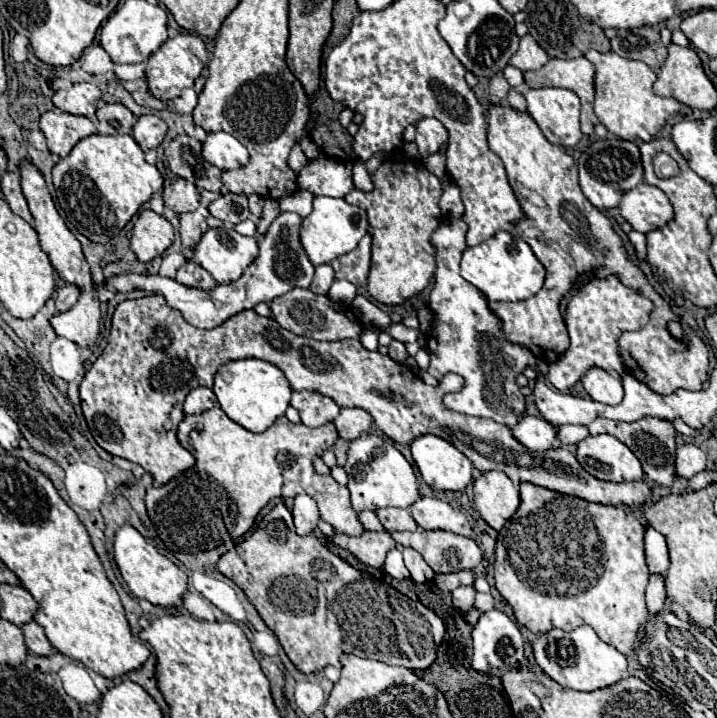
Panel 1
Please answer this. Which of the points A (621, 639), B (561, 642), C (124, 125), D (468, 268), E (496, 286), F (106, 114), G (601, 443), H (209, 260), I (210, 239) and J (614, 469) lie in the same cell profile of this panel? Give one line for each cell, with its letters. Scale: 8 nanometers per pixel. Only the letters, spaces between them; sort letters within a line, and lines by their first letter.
A
B
C F
D E
G J
H I

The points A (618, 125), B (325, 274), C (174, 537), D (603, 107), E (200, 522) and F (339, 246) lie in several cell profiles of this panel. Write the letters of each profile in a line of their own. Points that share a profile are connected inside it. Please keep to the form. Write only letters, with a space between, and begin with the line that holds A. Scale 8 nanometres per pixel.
A D
B
C E
F

